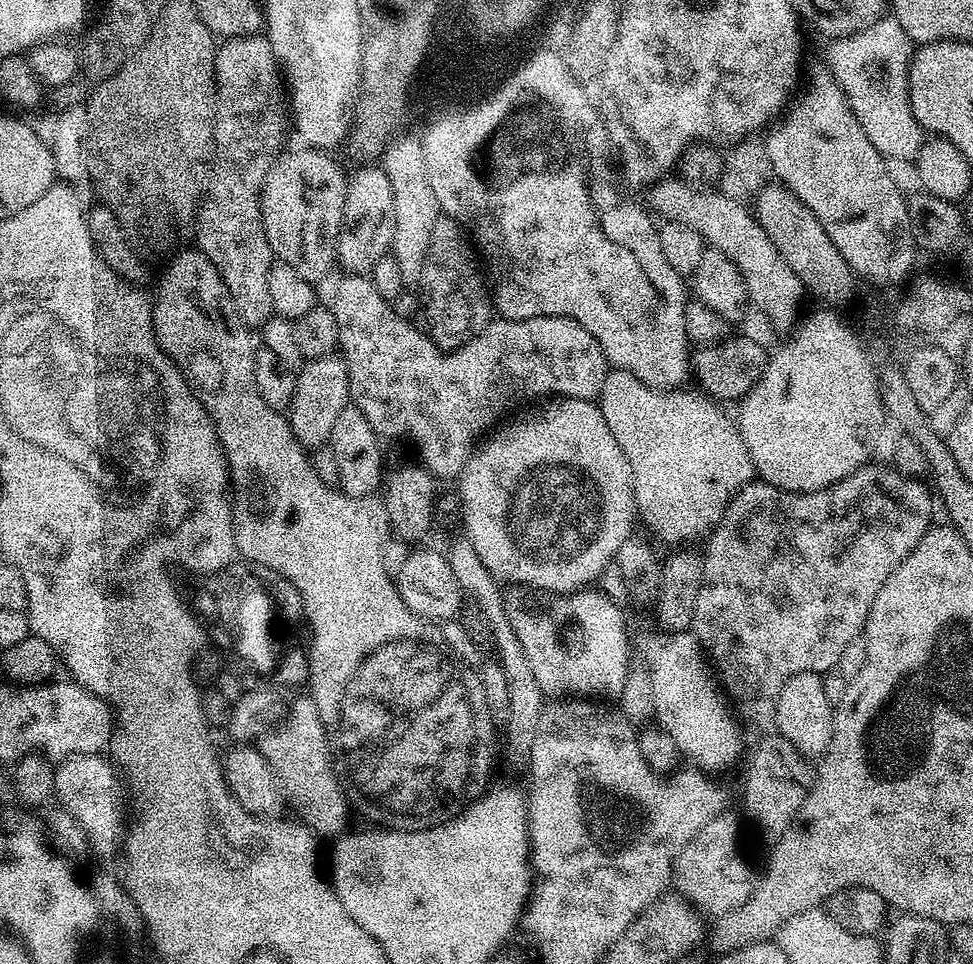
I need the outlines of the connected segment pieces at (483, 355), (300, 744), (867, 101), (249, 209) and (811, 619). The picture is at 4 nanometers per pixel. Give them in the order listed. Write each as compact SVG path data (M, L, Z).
M344 274L341 277L330 307L340 327L338 348L348 367L351 403L366 414L366 422L370 422L381 437L409 436L420 451L423 467L433 477L459 477L481 437L495 429L515 404L565 396L595 401L608 377L610 365L602 346L598 346L590 330L565 316L539 316L529 320L496 318L480 335L455 351L420 352L420 356L416 356L416 336L412 336L415 323L404 328L404 320L394 312L391 303L378 294L371 275Z
M311 695L293 699L284 723L263 737L258 747L280 781L287 807L300 815L297 816L299 823L321 837L331 838L339 837L349 827L350 801L336 776L328 750L328 735L324 733L324 723Z
M895 18L875 20L868 28L849 36L838 36L828 48L826 67L838 82L848 99L853 114L862 122L866 138L885 158L905 156L915 161L926 139L912 112L912 100L908 97L908 70L914 55L914 42L902 30Z
M257 34L255 36L233 36L227 37L218 47L215 56L215 76L214 81L216 87L216 101L214 104L214 160L216 156L216 165L212 168L212 177L206 180L206 195L201 199L196 209L196 226L194 229L194 244L200 249L202 254L206 254L206 258L210 258L210 262L214 262L214 266L218 270L218 274L222 278L222 282L226 286L226 290L230 290L230 298L234 302L234 310L238 310L238 314L242 318L242 322L248 325L249 329L260 330L269 320L273 319L274 313L272 303L270 302L270 270L274 263L274 257L267 241L266 230L263 226L262 210L260 209L261 196L264 193L264 183L270 174L270 170L274 166L274 162L279 160L285 151L284 139L288 136L288 128L290 132L290 112L288 109L288 95L284 83L283 75L279 69L276 55L273 47L265 35Z
M869 462L852 475L842 478L831 488L823 488L817 492L787 492L779 488L777 484L767 482L747 484L732 497L727 510L720 518L720 523L712 529L707 537L708 552L703 553L704 573L702 574L702 586L698 590L698 602L694 606L691 631L695 633L704 652L710 657L711 663L718 673L719 683L722 685L735 715L744 724L746 722L750 727L757 728L760 734L768 734L773 731L778 694L782 694L782 686L791 676L799 672L823 674L836 668L836 663L844 647L857 640L863 633L864 623L870 614L870 606L874 602L874 598L878 598L878 590L882 590L886 578L890 578L890 574L907 558L910 550L914 550L914 546L918 546L918 542L928 533L928 529L933 523L932 500L934 501L934 496L929 485L927 483L924 485L923 479L903 476L902 473L896 471L895 467L887 467L883 468L880 464Z

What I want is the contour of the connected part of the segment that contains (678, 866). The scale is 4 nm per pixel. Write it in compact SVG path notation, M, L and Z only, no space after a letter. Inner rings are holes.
M729 814L714 817L679 854L672 870L675 891L701 913L723 916L750 898L754 887L752 868L740 849L740 824Z

